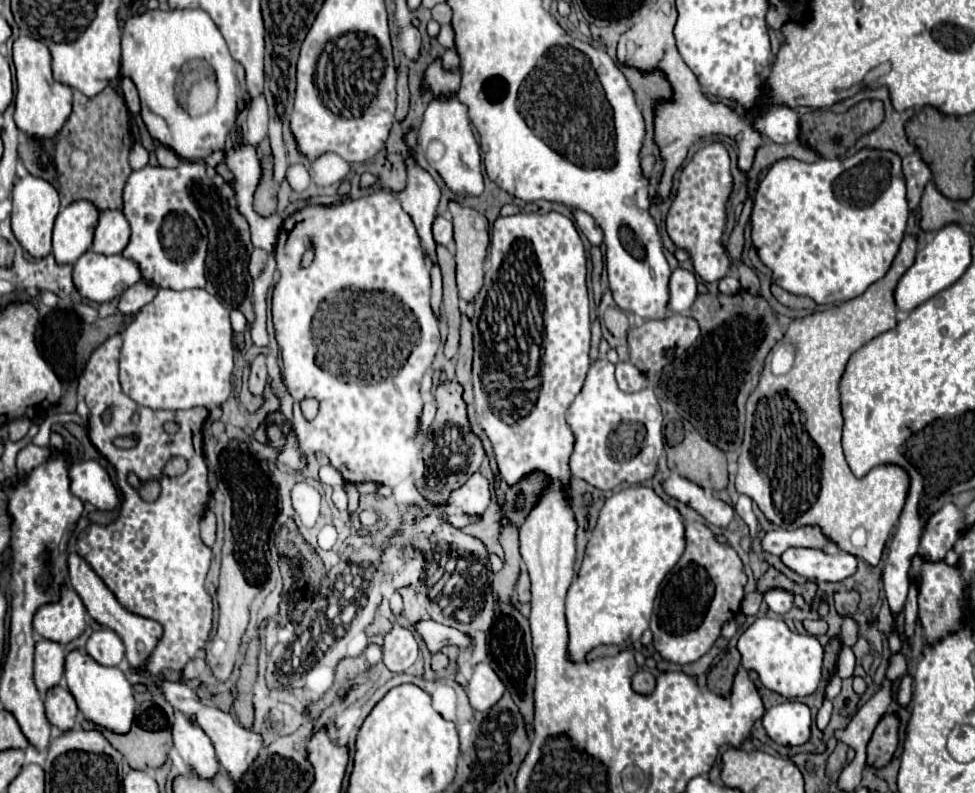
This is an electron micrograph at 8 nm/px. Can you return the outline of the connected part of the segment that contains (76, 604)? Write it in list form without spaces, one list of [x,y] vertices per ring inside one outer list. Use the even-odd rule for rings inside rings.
[[[72,586],[60,588],[60,600],[44,604],[34,614],[34,630],[52,642],[66,644],[86,628],[86,608]]]

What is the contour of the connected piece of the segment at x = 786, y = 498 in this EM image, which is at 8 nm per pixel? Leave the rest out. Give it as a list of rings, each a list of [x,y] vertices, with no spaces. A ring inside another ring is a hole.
[[[904,236],[900,250],[886,272],[884,278],[874,282],[862,296],[852,298],[840,306],[834,306],[824,312],[810,314],[806,318],[792,320],[784,342],[792,342],[796,346],[796,360],[788,374],[776,376],[772,372],[762,372],[760,382],[756,390],[746,400],[746,428],[744,428],[744,442],[738,454],[738,472],[736,472],[736,490],[740,494],[750,496],[760,512],[766,516],[768,522],[780,526],[780,528],[800,528],[800,526],[820,526],[822,534],[828,542],[838,546],[840,550],[864,560],[870,566],[876,566],[880,562],[884,544],[890,536],[892,526],[899,522],[902,506],[904,506],[908,489],[908,474],[900,470],[899,465],[877,466],[870,469],[862,480],[858,480],[846,460],[844,460],[843,448],[840,446],[842,436],[842,414],[840,414],[841,399],[838,392],[838,382],[845,372],[846,362],[851,354],[856,352],[862,344],[870,342],[878,334],[886,330],[894,329],[896,324],[896,304],[894,304],[894,288],[900,276],[912,266],[916,256],[916,238]],[[790,404],[796,406],[796,414],[790,414]],[[862,528],[864,530],[864,544],[854,544],[852,534]]]

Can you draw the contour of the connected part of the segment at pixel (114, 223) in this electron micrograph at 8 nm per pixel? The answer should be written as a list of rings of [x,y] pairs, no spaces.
[[[120,210],[100,212],[100,220],[94,232],[92,250],[98,254],[122,254],[130,240],[130,224]]]

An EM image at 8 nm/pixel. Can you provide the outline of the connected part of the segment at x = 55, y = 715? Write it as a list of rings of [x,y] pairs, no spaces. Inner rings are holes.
[[[62,684],[54,686],[46,694],[46,718],[50,720],[52,726],[58,726],[60,730],[70,730],[74,728],[74,718],[76,718],[76,700],[70,694],[68,688]]]

